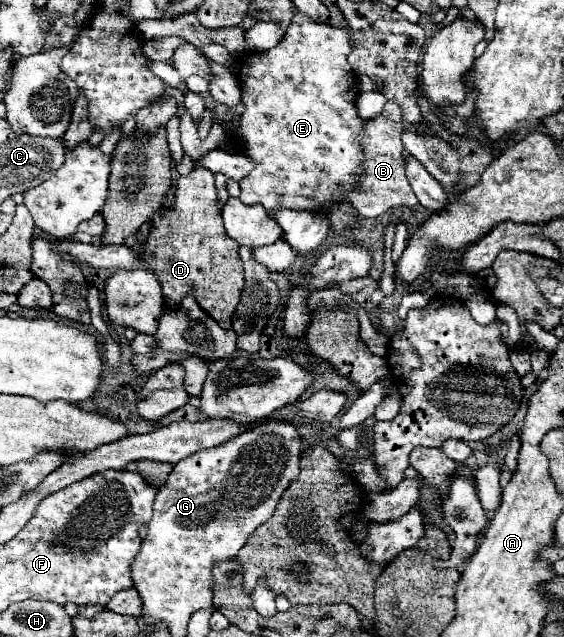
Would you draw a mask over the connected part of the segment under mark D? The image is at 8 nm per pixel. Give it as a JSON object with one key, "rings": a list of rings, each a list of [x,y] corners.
{"rings":[[[197,164],[191,174],[179,176],[171,208],[155,214],[139,256],[157,276],[167,308],[179,308],[181,300],[191,294],[221,328],[231,328],[231,316],[243,290],[243,264],[237,250],[239,244],[223,230],[213,174]]]}

